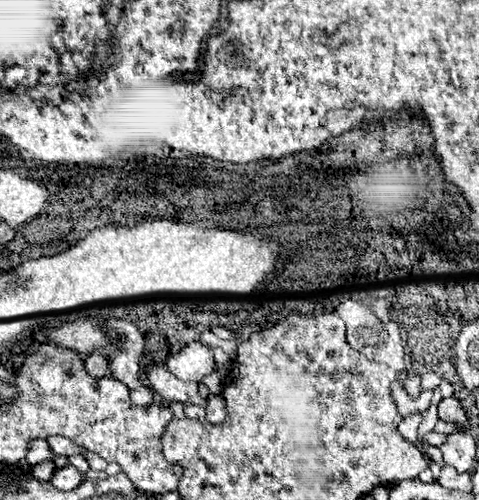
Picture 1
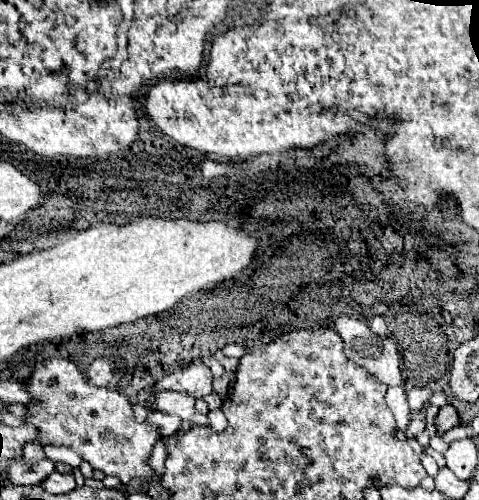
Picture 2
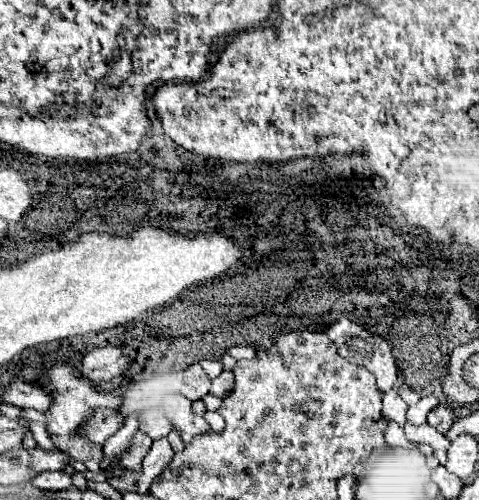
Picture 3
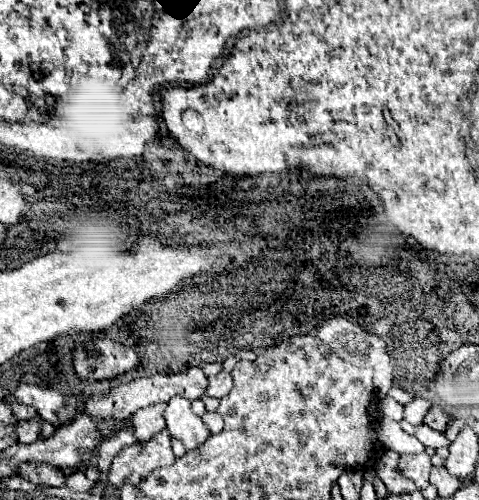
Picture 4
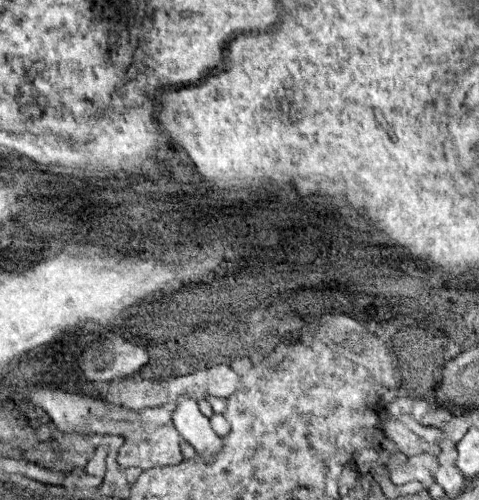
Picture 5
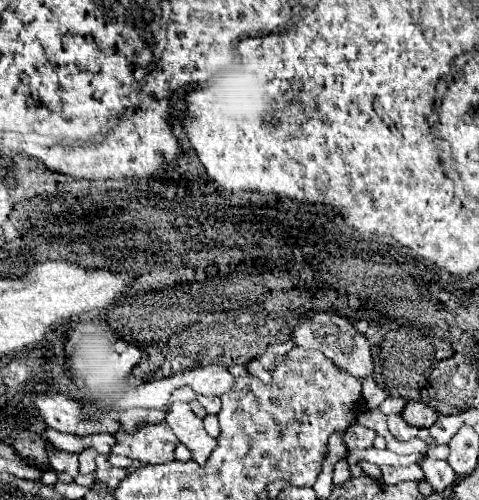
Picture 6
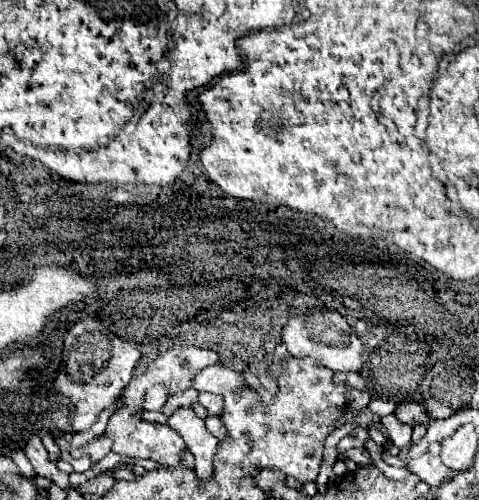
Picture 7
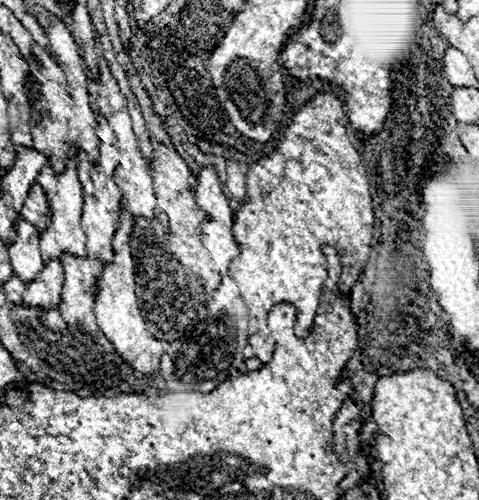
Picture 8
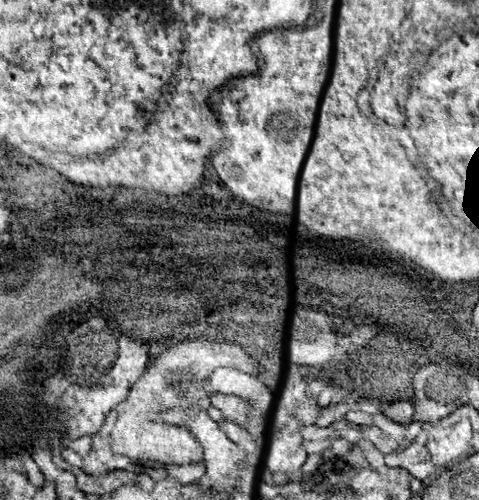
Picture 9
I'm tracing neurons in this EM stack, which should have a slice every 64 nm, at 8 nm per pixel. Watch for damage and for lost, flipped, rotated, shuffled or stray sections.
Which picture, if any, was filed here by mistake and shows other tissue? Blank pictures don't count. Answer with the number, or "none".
8

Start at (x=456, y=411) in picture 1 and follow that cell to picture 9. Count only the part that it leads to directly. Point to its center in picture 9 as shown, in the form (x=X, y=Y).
(x=398, y=412)

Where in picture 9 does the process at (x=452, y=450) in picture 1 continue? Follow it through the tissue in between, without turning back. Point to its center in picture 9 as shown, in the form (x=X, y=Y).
(x=449, y=446)

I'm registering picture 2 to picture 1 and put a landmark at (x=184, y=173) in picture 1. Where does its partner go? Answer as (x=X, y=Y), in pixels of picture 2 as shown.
(x=184, y=161)

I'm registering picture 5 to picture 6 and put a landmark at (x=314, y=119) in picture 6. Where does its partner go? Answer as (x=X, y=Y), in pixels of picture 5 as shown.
(x=306, y=119)

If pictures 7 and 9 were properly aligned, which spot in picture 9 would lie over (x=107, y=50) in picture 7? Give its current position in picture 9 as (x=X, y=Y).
(x=114, y=51)

